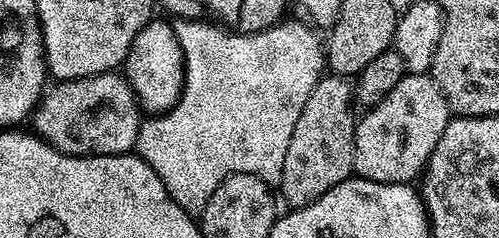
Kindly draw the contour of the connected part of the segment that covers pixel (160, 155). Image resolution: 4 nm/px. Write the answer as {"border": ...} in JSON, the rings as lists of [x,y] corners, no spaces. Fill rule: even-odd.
{"border":[[[178,18],[173,21],[174,33],[180,42],[180,50],[184,58],[184,70],[186,71],[186,77],[182,83],[182,93],[177,102],[167,112],[159,112],[143,119],[140,134],[134,143],[134,152],[141,160],[148,162],[148,166],[152,166],[152,170],[156,170],[156,174],[160,174],[160,182],[164,182],[168,194],[172,194],[172,198],[185,212],[201,214],[208,198],[212,198],[216,186],[220,186],[220,182],[224,182],[224,178],[228,178],[232,174],[256,174],[256,178],[260,178],[265,184],[281,185],[284,153],[288,151],[288,142],[292,142],[292,130],[296,126],[296,121],[300,119],[300,110],[304,110],[304,102],[308,102],[308,94],[312,94],[316,82],[322,79],[328,68],[323,37],[318,37],[317,34],[319,35],[319,33],[309,23],[306,23],[307,25],[301,24],[298,20],[290,19],[283,19],[272,27],[259,32],[231,30],[206,18],[197,20]]]}

